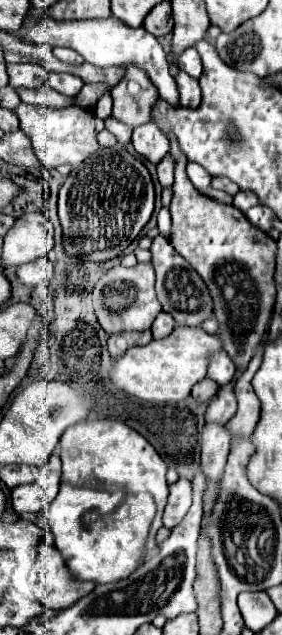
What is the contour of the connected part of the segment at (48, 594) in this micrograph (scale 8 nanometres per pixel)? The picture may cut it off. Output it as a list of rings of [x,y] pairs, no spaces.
[[[42,541],[38,551],[40,557],[32,571],[32,591],[42,607],[48,611],[62,611],[94,589],[94,583],[74,581],[70,577],[70,571],[54,545]]]

